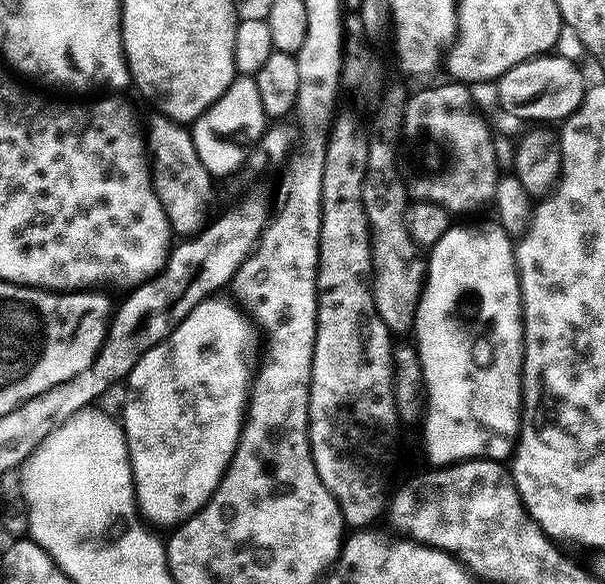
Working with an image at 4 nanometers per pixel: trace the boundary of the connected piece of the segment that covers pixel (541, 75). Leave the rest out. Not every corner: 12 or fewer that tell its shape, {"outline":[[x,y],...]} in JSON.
{"outline":[[537,55],[495,80],[516,119],[563,121],[584,100],[575,62]]}

